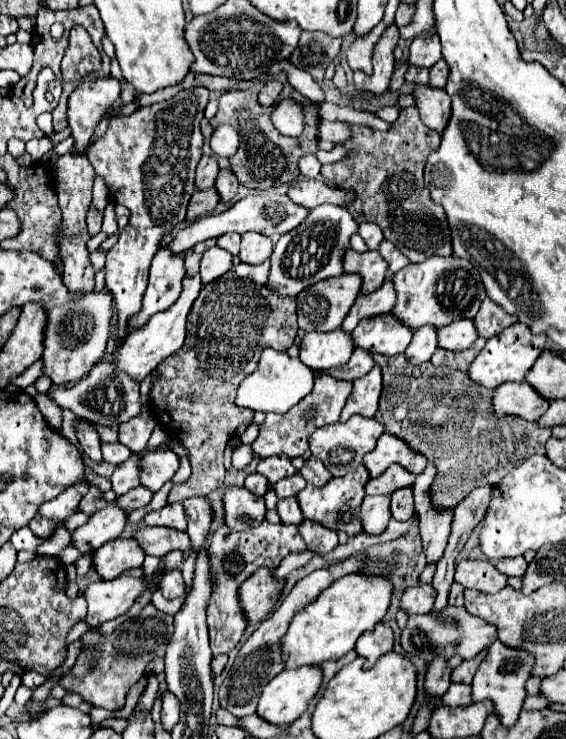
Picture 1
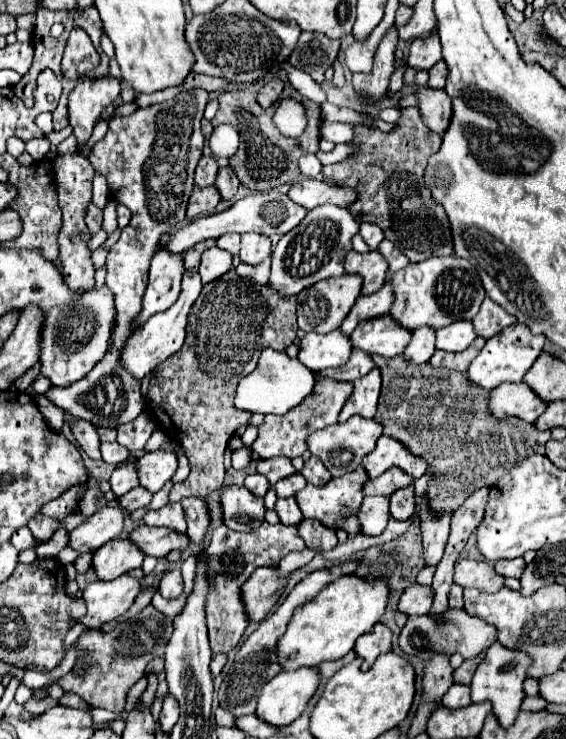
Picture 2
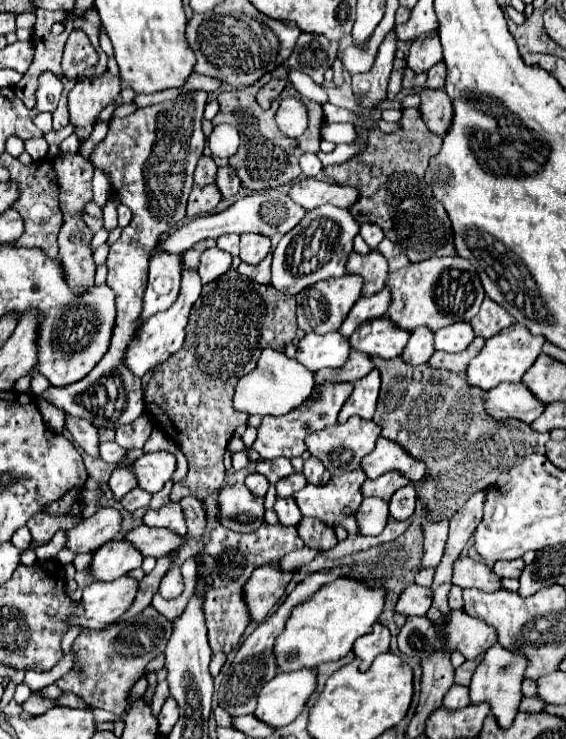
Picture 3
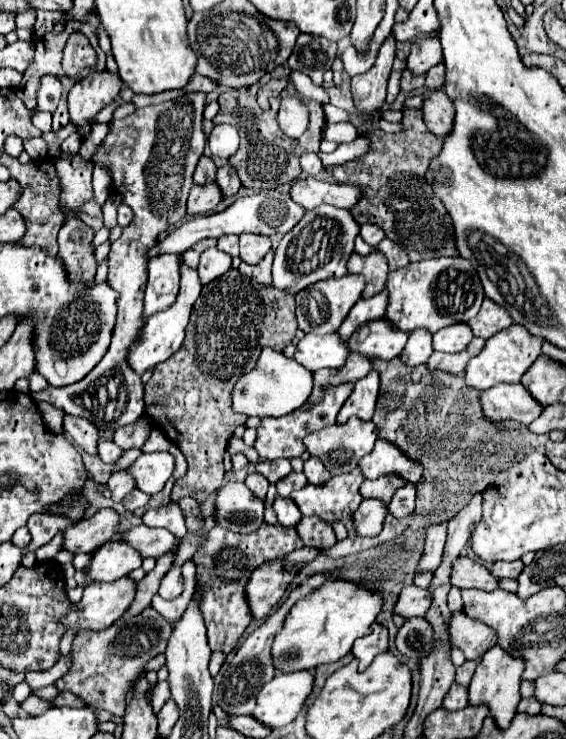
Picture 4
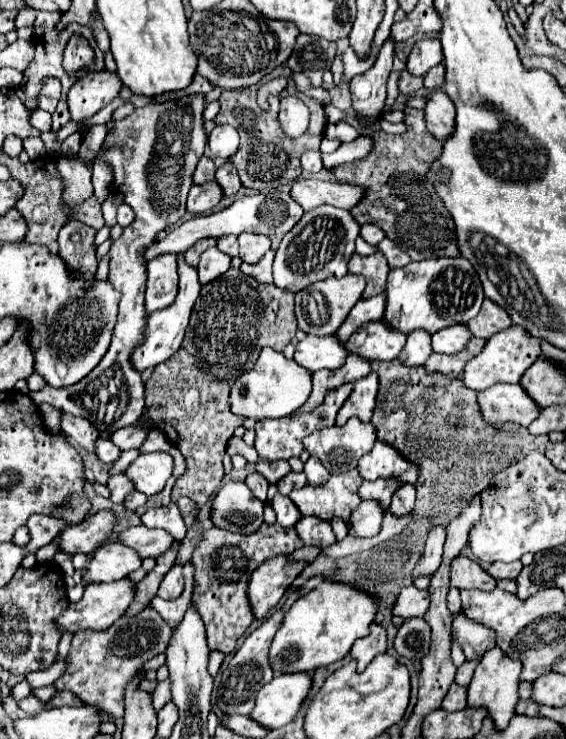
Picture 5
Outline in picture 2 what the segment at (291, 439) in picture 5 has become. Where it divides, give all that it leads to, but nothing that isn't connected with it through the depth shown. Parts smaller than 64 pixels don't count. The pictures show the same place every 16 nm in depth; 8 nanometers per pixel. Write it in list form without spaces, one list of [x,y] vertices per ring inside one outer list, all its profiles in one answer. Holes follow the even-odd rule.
[[[322,380],[316,384],[314,392],[304,400],[304,404],[296,406],[296,410],[292,408],[292,412],[284,414],[284,416],[264,416],[264,422],[258,426],[258,438],[252,444],[252,450],[258,452],[258,456],[264,458],[274,458],[274,456],[286,456],[286,458],[294,458],[294,456],[302,456],[308,446],[306,446],[306,436],[310,436],[312,432],[336,424],[338,422],[338,414],[344,406],[344,402],[348,400],[348,396],[352,394],[352,384],[350,382],[340,382],[336,384],[334,380]]]

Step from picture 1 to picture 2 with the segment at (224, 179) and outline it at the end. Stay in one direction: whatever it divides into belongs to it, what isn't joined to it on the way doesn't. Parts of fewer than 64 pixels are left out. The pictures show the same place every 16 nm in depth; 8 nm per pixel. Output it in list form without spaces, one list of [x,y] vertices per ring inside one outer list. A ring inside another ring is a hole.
[[[230,166],[218,170],[216,188],[218,188],[220,194],[222,194],[222,200],[230,200],[230,198],[238,192],[238,186],[240,186],[240,180],[236,178],[236,174],[234,174],[234,170],[232,170]]]

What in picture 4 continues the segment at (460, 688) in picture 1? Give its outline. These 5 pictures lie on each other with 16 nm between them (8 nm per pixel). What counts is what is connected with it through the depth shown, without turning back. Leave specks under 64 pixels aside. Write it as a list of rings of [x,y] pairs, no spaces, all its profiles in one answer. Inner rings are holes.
[[[452,684],[448,694],[444,696],[444,702],[442,702],[442,708],[444,710],[462,710],[468,706],[468,690],[464,686],[458,686],[458,684]]]

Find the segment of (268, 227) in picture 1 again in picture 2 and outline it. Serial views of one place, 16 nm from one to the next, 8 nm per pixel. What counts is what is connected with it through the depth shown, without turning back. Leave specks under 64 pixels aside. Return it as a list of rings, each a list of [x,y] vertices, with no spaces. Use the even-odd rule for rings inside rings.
[[[262,192],[262,194],[250,194],[246,198],[240,198],[236,204],[232,204],[228,210],[220,212],[220,214],[210,214],[210,216],[200,216],[196,220],[190,220],[188,224],[184,224],[180,230],[176,230],[170,240],[166,244],[162,244],[160,248],[172,252],[172,254],[182,254],[188,248],[192,248],[194,244],[198,244],[200,240],[208,240],[208,238],[218,238],[230,232],[236,234],[244,234],[244,232],[256,232],[256,234],[264,234],[264,236],[274,236],[274,234],[286,234],[292,228],[296,228],[300,224],[300,220],[306,216],[306,210],[300,204],[294,204],[288,194],[282,192]]]

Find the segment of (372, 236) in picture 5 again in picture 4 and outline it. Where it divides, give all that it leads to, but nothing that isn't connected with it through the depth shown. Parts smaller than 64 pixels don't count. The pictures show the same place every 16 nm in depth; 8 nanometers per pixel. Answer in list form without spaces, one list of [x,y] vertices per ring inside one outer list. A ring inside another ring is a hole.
[[[362,224],[360,236],[370,244],[370,246],[378,246],[378,242],[384,238],[382,228],[378,228],[376,224]]]

